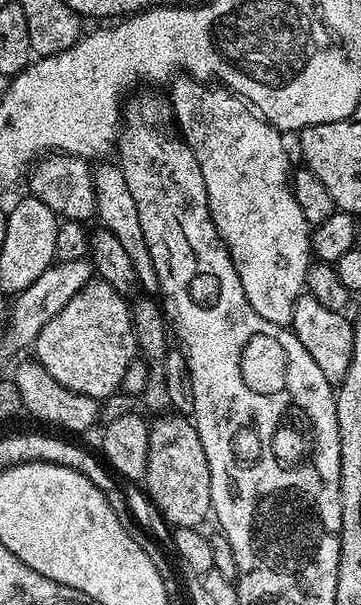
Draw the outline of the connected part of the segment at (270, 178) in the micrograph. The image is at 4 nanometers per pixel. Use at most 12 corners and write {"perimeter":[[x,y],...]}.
{"perimeter":[[217,83],[168,100],[260,319],[312,263],[283,134]]}

